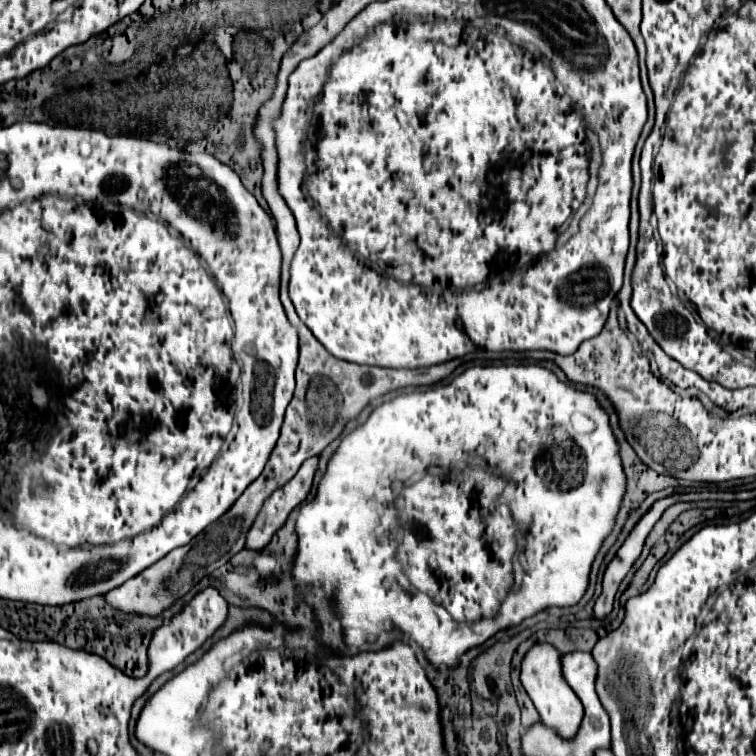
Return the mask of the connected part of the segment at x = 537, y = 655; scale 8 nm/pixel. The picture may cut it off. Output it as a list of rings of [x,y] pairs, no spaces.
[[[548,642],[534,644],[522,658],[520,680],[522,680],[522,686],[526,688],[530,700],[534,702],[536,710],[540,712],[542,722],[546,722],[546,726],[552,726],[554,730],[558,730],[560,736],[572,738],[582,722],[582,704],[578,700],[578,696],[572,692],[572,688],[566,684],[566,680],[562,678],[560,652]]]

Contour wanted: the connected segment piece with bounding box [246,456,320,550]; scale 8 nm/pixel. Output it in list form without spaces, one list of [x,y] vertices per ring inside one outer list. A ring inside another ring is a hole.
[[[314,456],[314,458],[308,458],[298,474],[286,484],[282,486],[280,490],[276,490],[268,502],[262,506],[252,530],[248,532],[248,542],[246,542],[246,548],[254,548],[254,550],[262,550],[272,534],[276,530],[280,530],[288,518],[288,514],[300,504],[306,500],[308,492],[312,490],[312,482],[314,482],[314,474],[316,474],[316,468],[318,468],[318,462],[320,462],[320,456]]]

